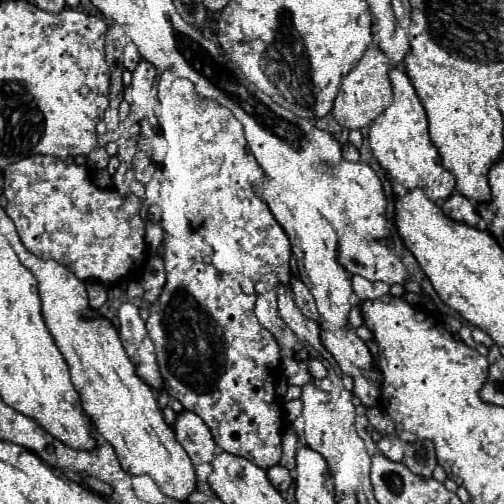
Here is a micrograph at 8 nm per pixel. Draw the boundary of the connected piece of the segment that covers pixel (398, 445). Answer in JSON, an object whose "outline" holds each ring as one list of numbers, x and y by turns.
{"outline":[[385,436,377,446,389,460,403,462,403,458,405,458,405,442,401,442,397,436]]}

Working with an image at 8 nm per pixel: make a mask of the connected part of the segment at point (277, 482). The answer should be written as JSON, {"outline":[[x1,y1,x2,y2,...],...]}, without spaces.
{"outline":[[281,464,271,466,271,468,267,470,267,476,269,476,271,484,273,484,273,486,275,486,279,492,285,492,285,490,289,488,289,484,293,482,291,472,289,472,285,466,281,466]]}

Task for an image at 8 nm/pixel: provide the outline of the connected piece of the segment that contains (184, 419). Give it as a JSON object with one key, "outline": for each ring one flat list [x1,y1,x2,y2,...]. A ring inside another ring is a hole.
{"outline":[[183,410,175,424,175,436,195,466,209,464,215,458,213,436,197,414]]}

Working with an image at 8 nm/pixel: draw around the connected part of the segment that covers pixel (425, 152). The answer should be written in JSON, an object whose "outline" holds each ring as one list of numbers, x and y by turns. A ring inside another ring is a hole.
{"outline":[[393,68,389,72,389,78,393,84,393,104,369,126,369,146,383,169,407,190,423,188,431,200,447,198,455,190,455,176,441,166,437,148,433,146,427,132,427,116,423,104,403,70]]}

